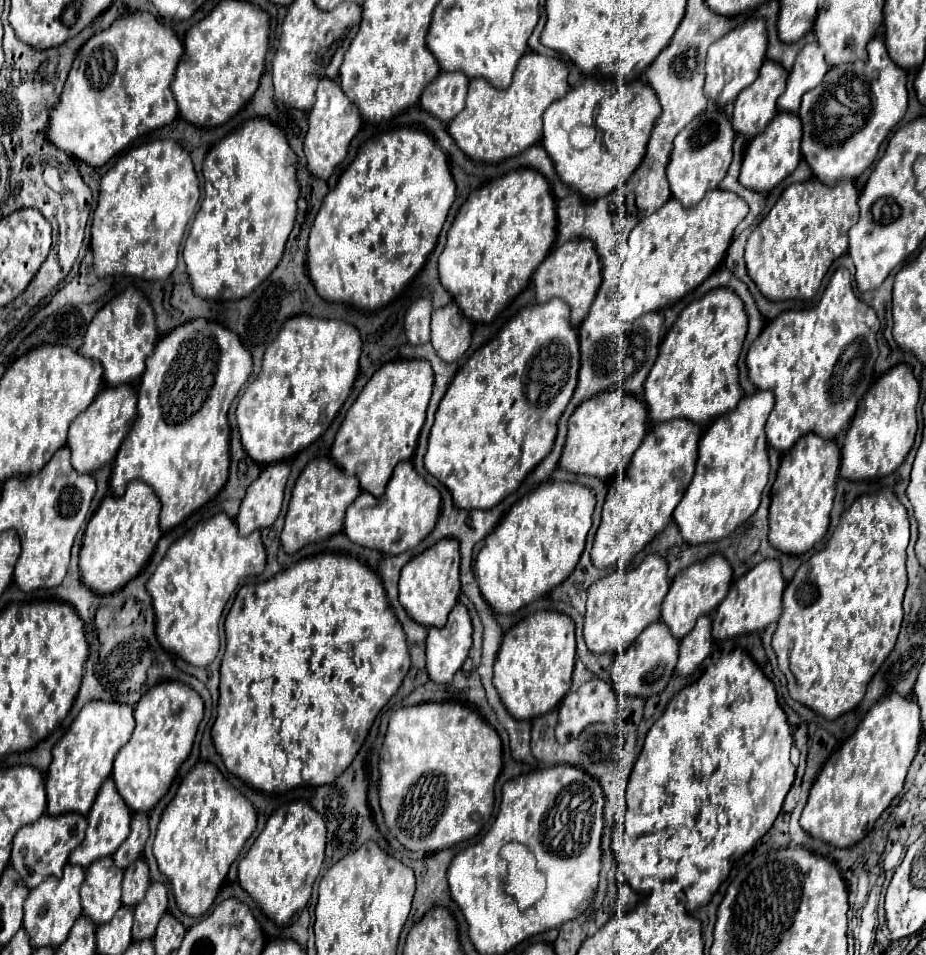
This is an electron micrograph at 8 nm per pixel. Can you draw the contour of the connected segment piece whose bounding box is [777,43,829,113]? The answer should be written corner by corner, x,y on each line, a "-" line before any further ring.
807,43
799,51
795,65
793,65
789,79
787,79
787,89
783,91
783,95
777,101
779,109
797,113
799,105
801,105
801,97
807,91
815,89
823,81
827,71
829,71
829,67
823,59
821,47
817,43

